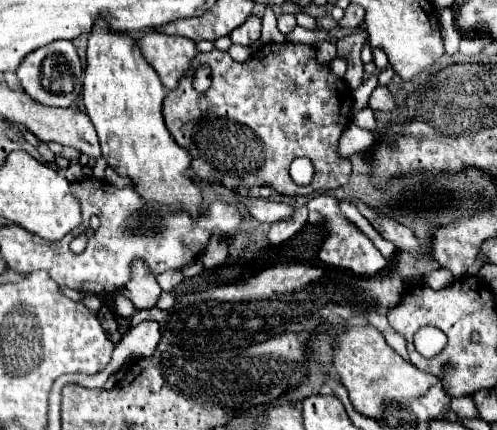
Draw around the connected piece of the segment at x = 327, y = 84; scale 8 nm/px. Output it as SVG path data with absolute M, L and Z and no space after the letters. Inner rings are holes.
M284 41L284 43L268 43L268 45L262 45L258 51L252 53L252 57L244 63L238 63L234 61L228 53L224 51L218 51L218 49L212 49L210 53L198 53L194 57L194 63L190 63L190 71L186 71L186 75L178 81L178 87L174 91L170 91L164 99L164 121L166 121L166 127L170 131L170 135L174 137L174 141L184 147L190 155L192 155L192 171L204 179L204 181L210 181L210 183L216 183L216 185L224 185L228 189L250 189L250 187L272 187L274 191L282 193L282 195L290 195L290 197L298 197L298 195L310 195L314 191L318 193L324 193L324 191L334 191L338 189L340 185L344 185L348 179L350 179L350 161L348 159L340 159L336 149L338 149L338 139L340 139L340 133L348 127L352 119L352 95L350 95L350 89L344 85L344 81L340 77L336 77L332 73L332 69L328 65L318 65L316 63L316 49L312 45L304 45L304 43L290 43L290 41ZM200 65L208 65L212 67L212 85L206 93L198 93L194 91L192 87L192 77L194 77L194 71L200 67ZM296 157L308 157L312 163L314 163L314 177L308 185L296 185L288 173L290 169L290 163L296 159Z

